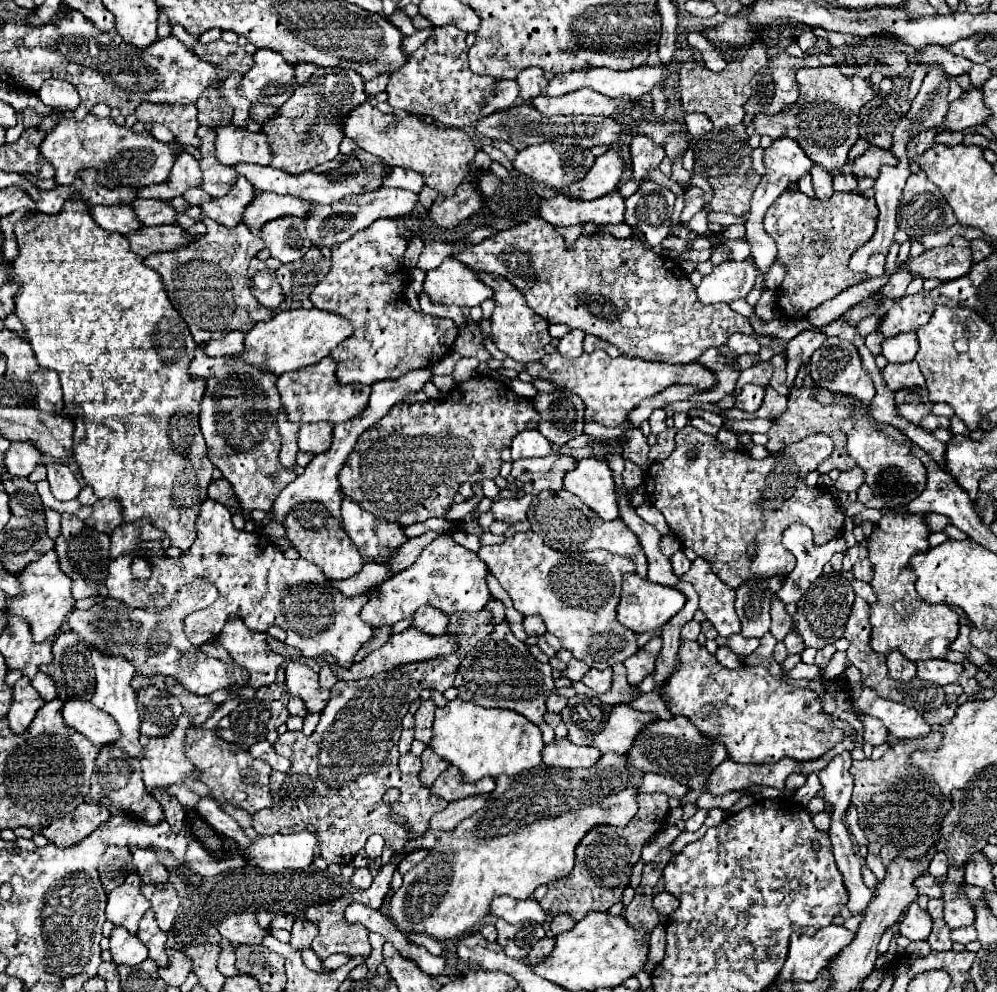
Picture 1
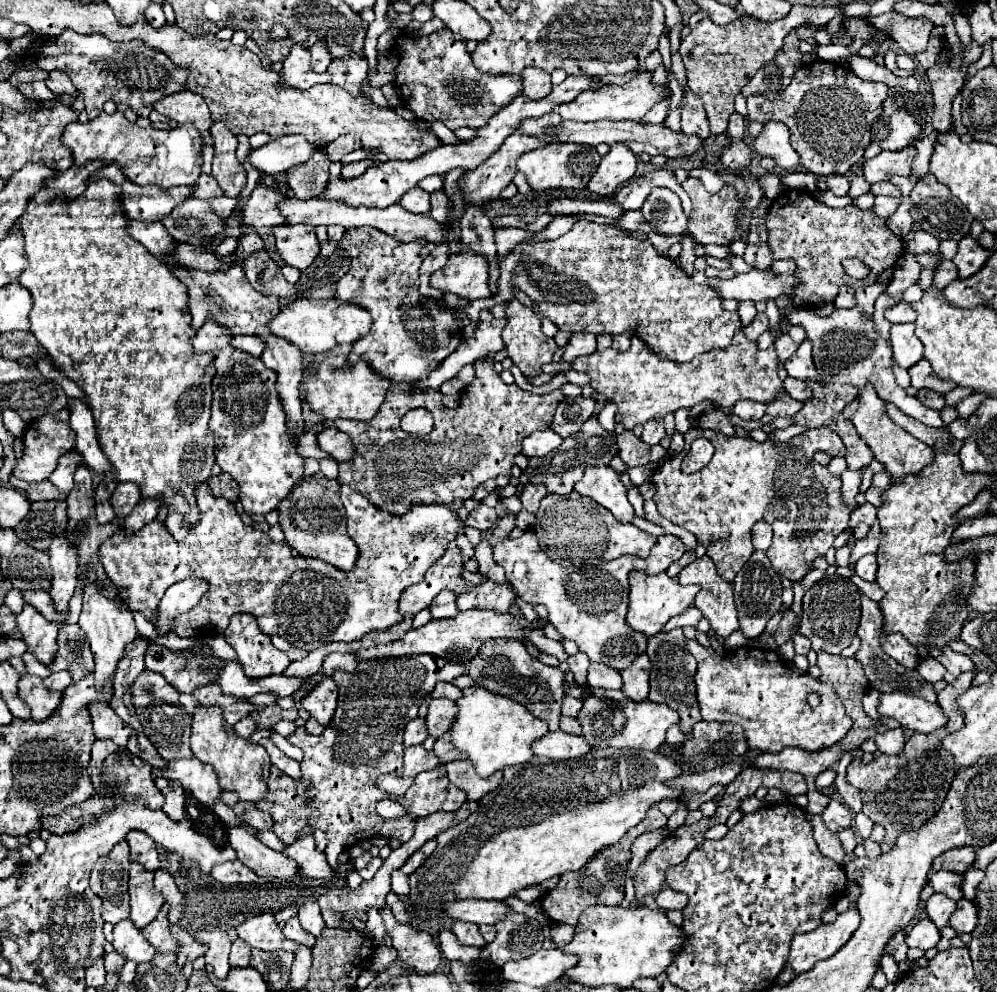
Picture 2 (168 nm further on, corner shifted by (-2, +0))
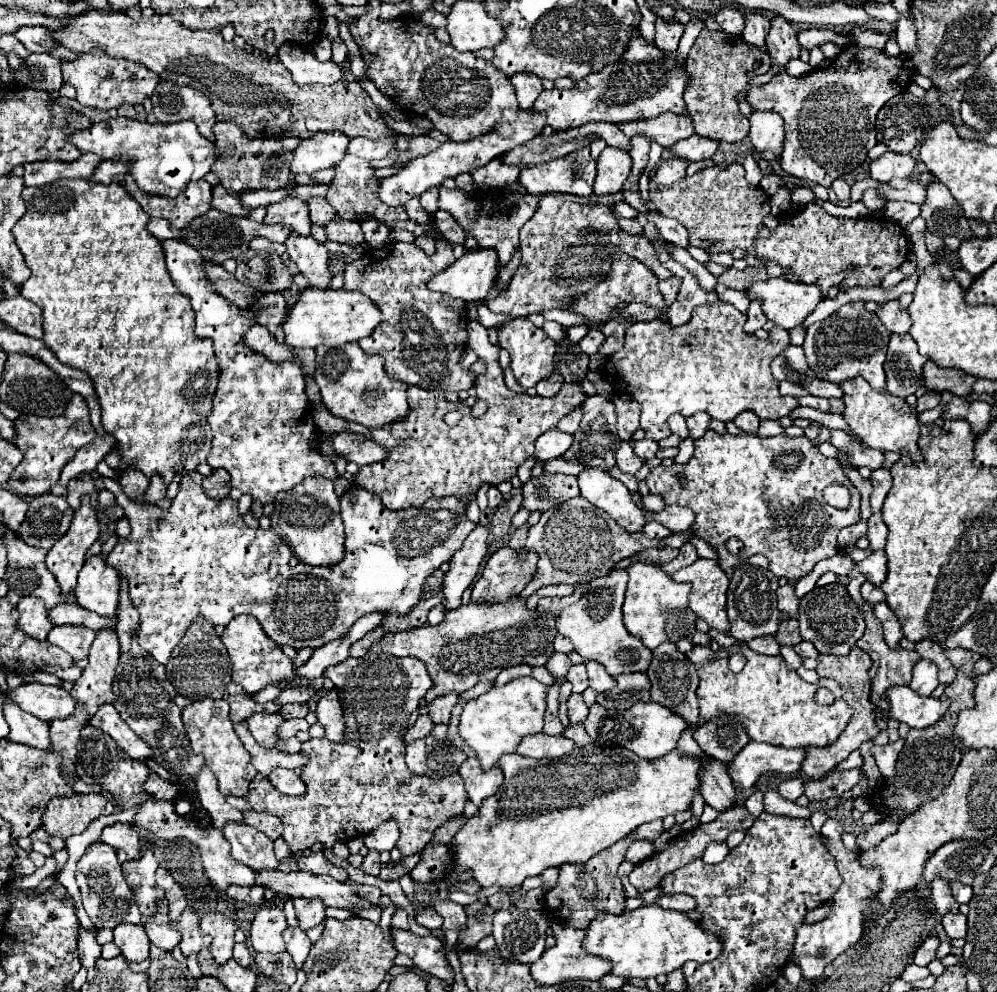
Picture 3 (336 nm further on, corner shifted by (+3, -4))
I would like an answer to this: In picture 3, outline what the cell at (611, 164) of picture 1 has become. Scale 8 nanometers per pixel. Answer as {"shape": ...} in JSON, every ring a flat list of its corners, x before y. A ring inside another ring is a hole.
{"shape":[[607,146,597,158,597,178,593,184,593,194,605,196,621,192,629,174,631,174,631,156,623,150]]}

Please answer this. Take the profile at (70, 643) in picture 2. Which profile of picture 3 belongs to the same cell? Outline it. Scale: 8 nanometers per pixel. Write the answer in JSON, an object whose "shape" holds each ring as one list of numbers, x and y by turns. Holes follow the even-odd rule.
{"shape":[[71,624,55,626,47,636,47,640,63,648,73,658,73,664,79,668,87,666,87,652,89,652,93,638,95,638,95,632,83,626,71,626]]}

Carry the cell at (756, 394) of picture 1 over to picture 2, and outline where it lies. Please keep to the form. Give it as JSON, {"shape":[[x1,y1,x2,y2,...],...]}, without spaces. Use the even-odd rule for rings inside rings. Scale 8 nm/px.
{"shape":[[742,400,740,404,736,404,736,408,732,408,732,414,736,414,738,418,750,422,750,420,760,420,766,412,766,404,760,402,750,402,750,400]]}

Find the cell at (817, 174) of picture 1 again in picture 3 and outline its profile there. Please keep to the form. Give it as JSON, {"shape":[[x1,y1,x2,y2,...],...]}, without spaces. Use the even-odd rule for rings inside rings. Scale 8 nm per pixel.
{"shape":[[835,180,835,184,831,186,831,190,835,192,835,196,837,196,837,200,839,202,845,202,845,200,849,200,849,190,851,190,851,186,845,182,845,180]]}

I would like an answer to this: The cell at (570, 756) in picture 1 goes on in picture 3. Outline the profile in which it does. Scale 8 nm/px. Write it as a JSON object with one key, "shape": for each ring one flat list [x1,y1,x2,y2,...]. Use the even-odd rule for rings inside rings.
{"shape":[[535,734,521,740,517,746,517,754,527,758,561,758,569,754,575,748,575,744,563,736,547,736,547,734]]}

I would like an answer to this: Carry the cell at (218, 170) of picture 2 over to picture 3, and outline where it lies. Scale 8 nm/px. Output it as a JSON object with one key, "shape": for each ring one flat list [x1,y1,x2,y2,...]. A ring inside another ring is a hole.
{"shape":[[217,122,213,126,215,132,215,148,221,154,229,156,217,156,211,172,217,174,219,184,227,188,231,194,241,194,247,190,275,190,283,188,293,174,289,172,289,154,283,152,277,138,247,138,241,128,237,128,233,122]]}

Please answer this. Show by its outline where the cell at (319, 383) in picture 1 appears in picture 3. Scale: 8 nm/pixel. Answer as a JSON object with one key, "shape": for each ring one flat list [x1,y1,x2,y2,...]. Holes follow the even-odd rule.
{"shape":[[355,342,343,344,339,348,319,346,315,352,317,358,321,358,321,364,315,368,313,378,321,388,321,400,325,408,333,416,357,422,367,428,379,428,407,414,407,384,393,380,383,372,383,358,365,354]]}

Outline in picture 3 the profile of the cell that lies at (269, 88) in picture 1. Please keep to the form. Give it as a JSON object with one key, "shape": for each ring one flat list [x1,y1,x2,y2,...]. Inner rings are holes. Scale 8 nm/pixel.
{"shape":[[283,44,277,50,281,64,289,68,299,86,307,84,333,84,341,78,341,68,335,62,319,62,313,52,303,52,301,46]]}

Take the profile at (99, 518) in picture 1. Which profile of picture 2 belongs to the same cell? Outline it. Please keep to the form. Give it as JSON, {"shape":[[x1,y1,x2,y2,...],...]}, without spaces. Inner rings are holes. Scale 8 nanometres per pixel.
{"shape":[[118,484,110,498,110,504,114,506,116,516,128,516,140,498,140,488,136,484]]}

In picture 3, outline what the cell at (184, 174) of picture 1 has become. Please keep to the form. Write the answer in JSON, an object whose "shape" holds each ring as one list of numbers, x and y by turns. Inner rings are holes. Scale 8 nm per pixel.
{"shape":[[213,186,211,208,217,208,217,210,221,210,225,214,231,214,231,216,247,216,249,214,249,210,241,208,239,196,237,194,227,194,227,190,221,188,221,186]]}

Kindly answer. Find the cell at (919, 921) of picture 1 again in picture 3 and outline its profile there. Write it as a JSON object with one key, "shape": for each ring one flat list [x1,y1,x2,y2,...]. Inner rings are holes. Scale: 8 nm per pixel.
{"shape":[[929,936,915,952,913,956,913,962,919,964,919,966,927,966,931,960,935,960,935,952,937,952,937,946,939,946,939,938,937,936]]}

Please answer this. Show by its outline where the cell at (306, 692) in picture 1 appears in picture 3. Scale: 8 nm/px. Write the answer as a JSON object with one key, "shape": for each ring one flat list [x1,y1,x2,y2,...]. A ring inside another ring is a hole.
{"shape":[[327,690,317,702,317,722,325,728,325,738,339,742,343,738,343,710,335,690]]}

